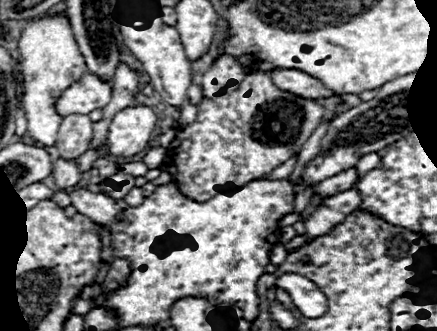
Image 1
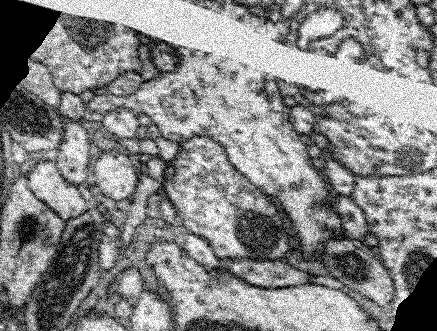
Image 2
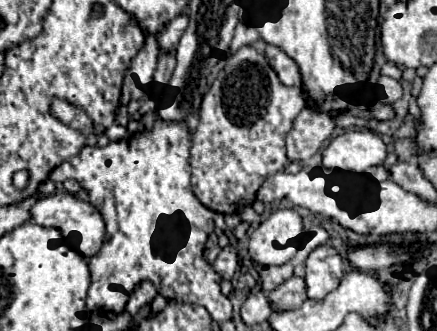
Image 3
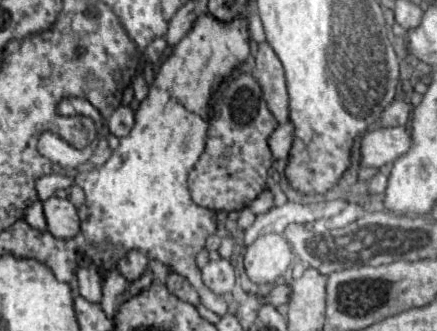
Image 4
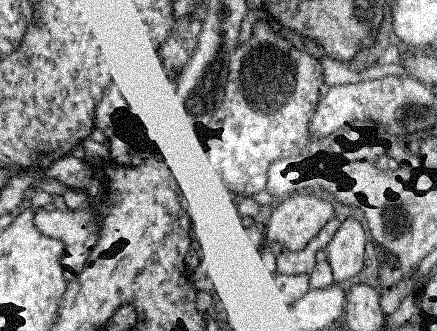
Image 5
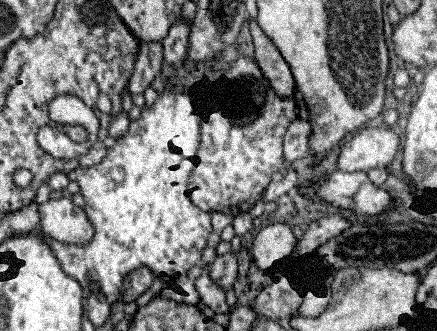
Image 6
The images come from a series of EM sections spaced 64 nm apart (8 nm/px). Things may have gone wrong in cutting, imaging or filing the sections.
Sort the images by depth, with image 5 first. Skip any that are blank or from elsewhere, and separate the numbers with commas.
5, 3, 1, 6, 2, 4

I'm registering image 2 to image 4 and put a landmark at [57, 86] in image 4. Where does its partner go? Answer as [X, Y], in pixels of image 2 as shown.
[372, 55]

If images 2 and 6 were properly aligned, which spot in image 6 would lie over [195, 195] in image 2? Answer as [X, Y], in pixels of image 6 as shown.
[245, 174]

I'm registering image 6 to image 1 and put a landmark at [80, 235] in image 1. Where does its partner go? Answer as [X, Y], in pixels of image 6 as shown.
[186, 316]

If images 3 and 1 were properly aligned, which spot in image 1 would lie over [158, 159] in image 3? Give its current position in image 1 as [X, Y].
[239, 222]

